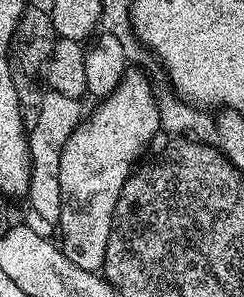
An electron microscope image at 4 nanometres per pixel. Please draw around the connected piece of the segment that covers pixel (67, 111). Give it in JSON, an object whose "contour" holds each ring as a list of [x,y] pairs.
{"contour":[[[50,90],[43,93],[40,104],[40,117],[36,124],[29,127],[30,140],[30,206],[50,224],[57,223],[60,216],[60,152],[64,152],[64,144],[68,144],[68,136],[77,128],[84,117],[83,103],[72,96],[64,96],[60,92]]]}

